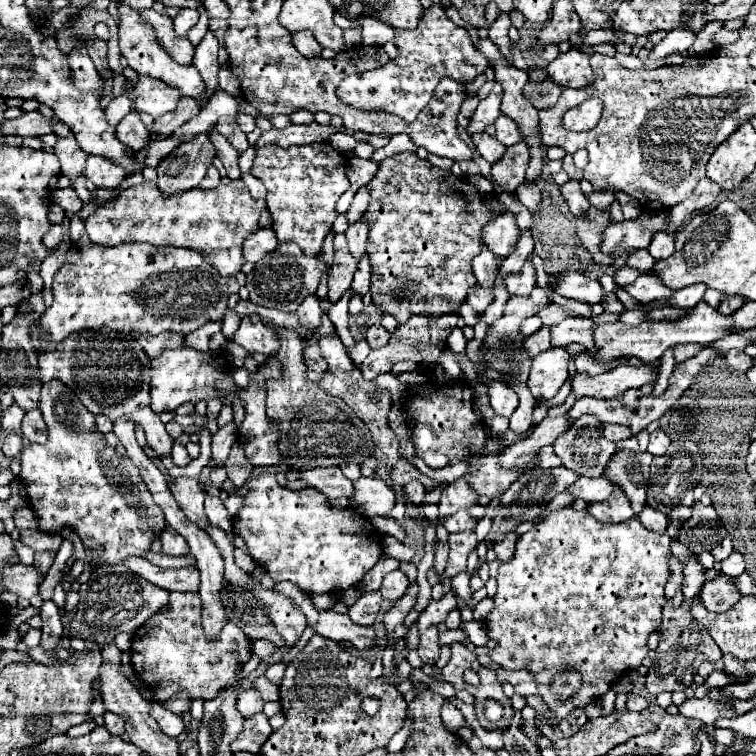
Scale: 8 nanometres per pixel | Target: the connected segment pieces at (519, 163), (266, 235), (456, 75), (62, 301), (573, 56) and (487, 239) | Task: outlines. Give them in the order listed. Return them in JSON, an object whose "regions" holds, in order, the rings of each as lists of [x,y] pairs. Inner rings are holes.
{"regions":[[[[520,141],[514,147],[508,147],[504,157],[492,165],[492,185],[516,191],[516,187],[525,179],[528,163],[530,155],[526,153],[524,141]]],[[[258,227],[256,233],[250,233],[244,243],[244,259],[258,263],[266,253],[274,251],[278,247],[278,239],[274,237],[274,231],[270,227]]],[[[432,5],[426,9],[416,31],[398,31],[394,45],[400,51],[398,59],[386,63],[380,69],[350,75],[340,83],[338,97],[344,103],[368,111],[382,109],[402,117],[404,121],[414,121],[422,107],[430,101],[430,95],[436,89],[440,77],[446,75],[466,85],[488,67],[488,59],[476,51],[468,31],[456,27],[446,17],[442,5]]],[[[84,233],[80,241],[70,247],[65,263],[58,275],[54,275],[54,301],[40,317],[40,325],[54,341],[62,341],[84,329],[100,327],[110,327],[119,333],[136,331],[158,335],[164,331],[174,331],[186,335],[200,329],[208,321],[222,321],[230,295],[238,293],[244,285],[244,273],[220,277],[218,271],[192,249],[158,249],[150,243],[104,247],[92,243]],[[87,261],[90,267],[82,265]]],[[[572,47],[548,65],[548,77],[564,87],[584,87],[594,79],[588,59],[588,53]]],[[[502,211],[494,215],[494,219],[490,219],[490,223],[482,229],[482,239],[488,245],[488,249],[494,255],[502,255],[502,257],[508,257],[514,251],[518,237],[520,237],[520,229],[516,223],[516,215],[510,211]]]]}

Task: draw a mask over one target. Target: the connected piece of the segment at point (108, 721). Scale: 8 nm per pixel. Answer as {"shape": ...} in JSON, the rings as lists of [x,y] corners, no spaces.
{"shape":[[[104,713],[104,727],[114,733],[114,737],[120,737],[124,733],[124,719],[116,713]]]}

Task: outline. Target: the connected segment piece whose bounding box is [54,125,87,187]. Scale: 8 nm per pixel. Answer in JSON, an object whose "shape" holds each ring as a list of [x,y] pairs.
{"shape":[[[54,127],[54,133],[58,135],[58,143],[54,145],[54,153],[60,159],[62,165],[62,175],[70,179],[70,187],[74,187],[76,179],[82,177],[85,169],[85,161],[87,154],[78,145],[74,133],[70,133],[70,129],[62,127]]]}

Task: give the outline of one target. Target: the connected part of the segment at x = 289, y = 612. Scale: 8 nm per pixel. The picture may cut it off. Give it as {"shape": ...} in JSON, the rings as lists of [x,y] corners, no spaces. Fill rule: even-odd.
{"shape":[[[254,579],[256,583],[256,593],[258,597],[266,603],[268,611],[270,611],[270,617],[284,641],[284,647],[294,647],[296,641],[300,639],[302,631],[306,629],[306,617],[302,615],[302,611],[296,609],[296,605],[282,597],[280,593],[272,591],[272,589],[262,589],[262,585]]]}

